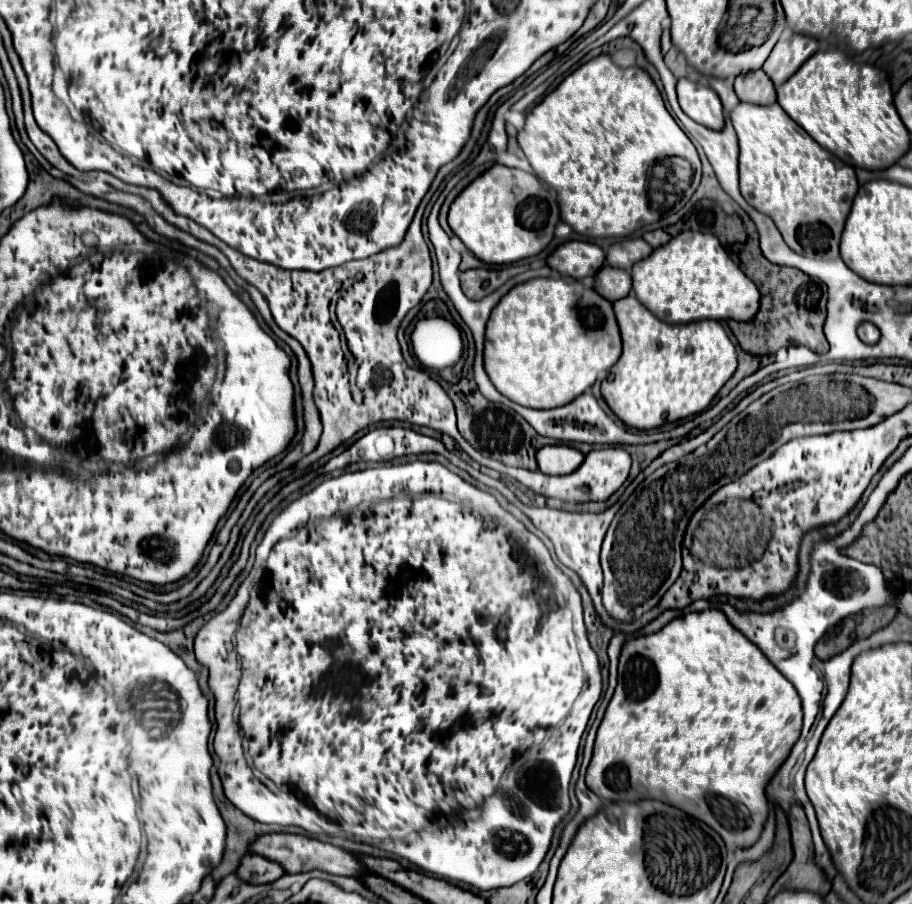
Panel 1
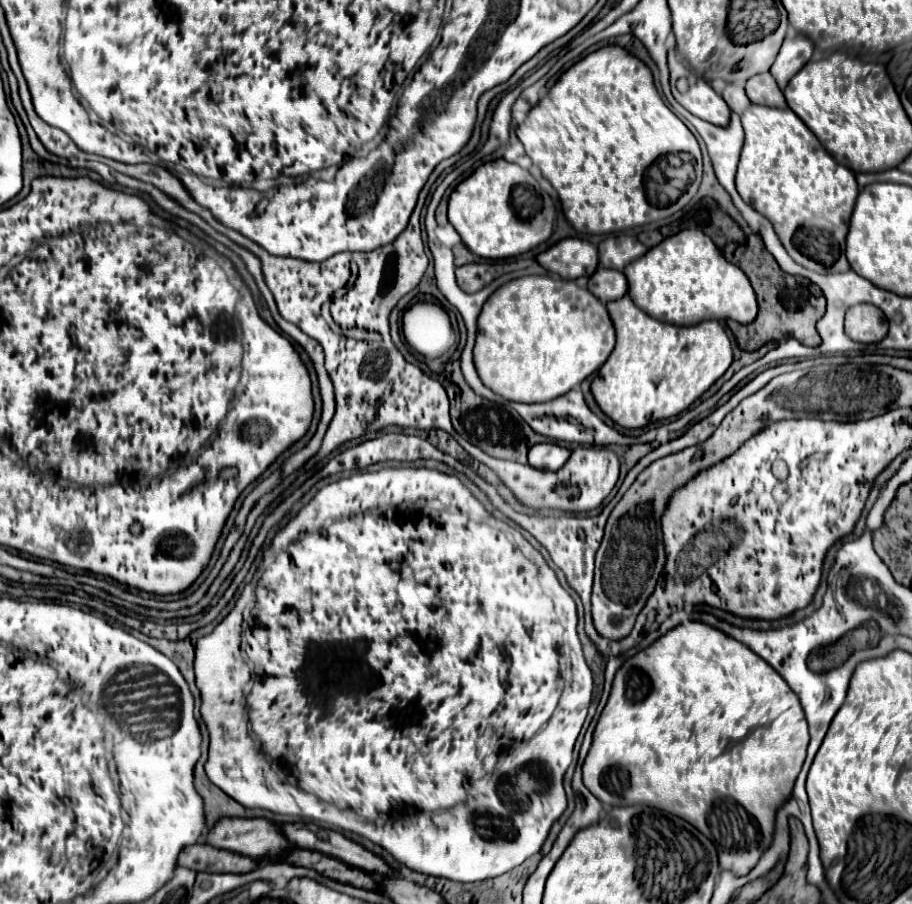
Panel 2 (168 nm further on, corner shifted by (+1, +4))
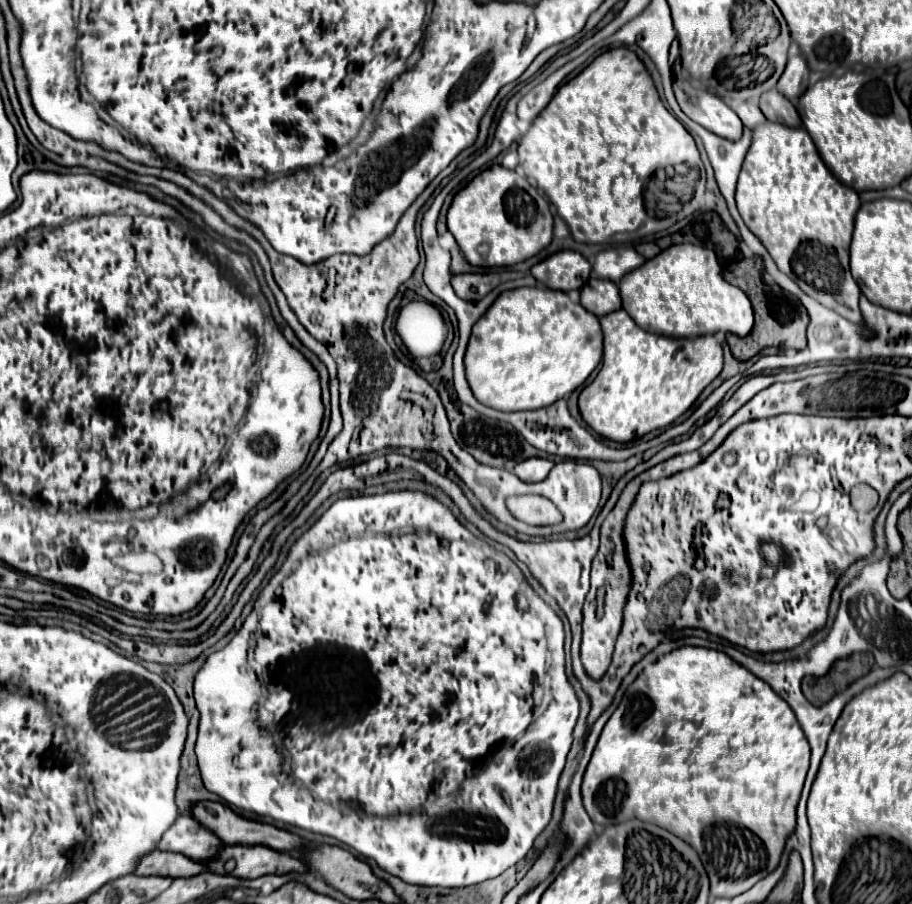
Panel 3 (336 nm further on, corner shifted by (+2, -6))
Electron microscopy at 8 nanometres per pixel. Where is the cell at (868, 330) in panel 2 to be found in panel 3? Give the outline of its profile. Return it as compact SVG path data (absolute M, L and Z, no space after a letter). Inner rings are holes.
M765 122L753 130L753 144L745 156L737 182L737 208L749 230L761 240L777 268L783 270L799 288L819 298L821 304L835 310L851 322L861 320L859 296L861 290L849 272L849 244L853 234L853 220L859 210L859 196L855 190L843 186L823 164L811 136L805 128L789 128L783 124Z

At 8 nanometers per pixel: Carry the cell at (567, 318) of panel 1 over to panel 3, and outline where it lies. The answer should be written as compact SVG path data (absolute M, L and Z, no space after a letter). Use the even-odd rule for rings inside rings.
M526 286L503 292L489 306L487 314L475 322L465 350L465 374L475 398L485 406L501 412L535 410L559 398L567 398L597 368L601 356L603 332L597 316L591 316L581 304L571 302L565 292Z

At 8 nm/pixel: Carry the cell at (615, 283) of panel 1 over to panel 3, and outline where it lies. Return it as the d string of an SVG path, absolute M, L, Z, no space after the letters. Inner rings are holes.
M591 276L581 288L581 306L597 318L621 308L621 296L611 280Z

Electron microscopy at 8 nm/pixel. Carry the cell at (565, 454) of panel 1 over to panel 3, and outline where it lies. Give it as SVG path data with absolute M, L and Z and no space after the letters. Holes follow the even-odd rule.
M529 458L513 468L513 474L521 478L523 482L541 482L547 478L549 470L553 468L553 462L547 458Z

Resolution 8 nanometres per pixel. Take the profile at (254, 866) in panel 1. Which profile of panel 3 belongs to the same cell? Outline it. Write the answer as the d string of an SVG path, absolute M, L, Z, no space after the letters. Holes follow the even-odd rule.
M149 852L139 860L141 866L137 866L135 874L157 874L157 876L169 876L169 878L179 878L179 876L195 876L199 872L205 872L203 864L177 854L177 852Z

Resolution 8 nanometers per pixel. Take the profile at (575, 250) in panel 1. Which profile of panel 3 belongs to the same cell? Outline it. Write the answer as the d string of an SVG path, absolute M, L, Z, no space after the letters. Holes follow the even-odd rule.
M561 250L531 268L535 280L543 282L551 290L579 290L587 282L591 264L573 250Z

